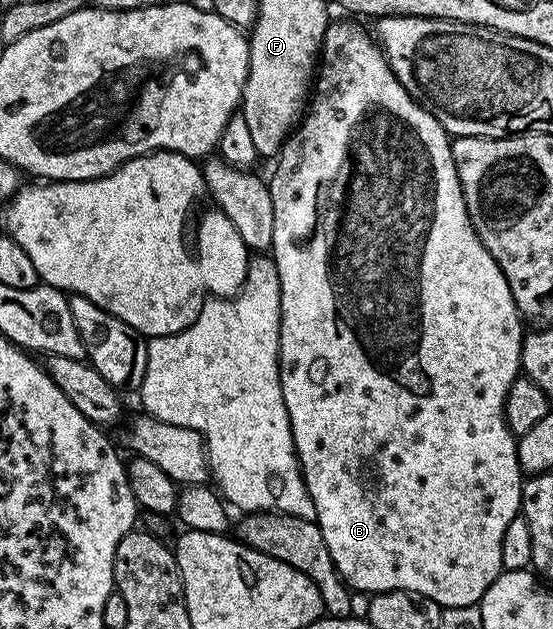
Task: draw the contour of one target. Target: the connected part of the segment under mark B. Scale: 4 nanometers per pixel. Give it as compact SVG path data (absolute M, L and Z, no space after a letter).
M343 18L328 23L323 39L323 51L317 65L317 79L313 85L313 95L309 101L309 111L299 122L299 127L288 136L274 161L275 173L269 176L269 187L273 198L273 242L269 252L273 257L277 272L279 274L279 285L281 286L281 330L279 331L279 377L283 387L285 408L289 410L289 426L293 430L293 442L295 453L299 459L299 469L303 471L303 481L309 490L309 498L315 507L314 521L319 525L321 538L325 538L325 546L329 546L329 558L333 558L335 569L348 588L356 593L367 592L374 594L378 592L403 591L414 596L422 596L432 599L444 610L451 607L469 607L478 605L480 598L493 586L493 582L504 571L501 562L501 538L505 538L505 529L509 522L513 522L515 516L520 515L523 507L523 486L525 477L519 469L517 458L517 438L509 430L507 419L503 411L509 390L513 382L521 375L523 363L523 338L525 335L525 321L519 315L519 308L515 304L513 294L509 290L509 282L505 282L505 274L501 274L501 266L485 250L481 238L477 238L475 228L471 225L471 219L465 206L465 198L461 190L461 182L457 178L457 166L453 162L451 153L452 137L437 122L437 118L429 110L414 100L401 86L401 82L393 74L393 70L387 61L387 55L379 47L376 37L370 31L367 32L359 23L351 18Z

